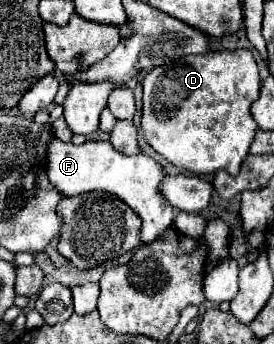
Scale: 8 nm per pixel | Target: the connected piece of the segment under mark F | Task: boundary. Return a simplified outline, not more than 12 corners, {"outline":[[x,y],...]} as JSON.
{"outline":[[110,141],[46,149],[48,181],[68,197],[108,191],[142,219],[142,243],[174,223],[166,173]]}

